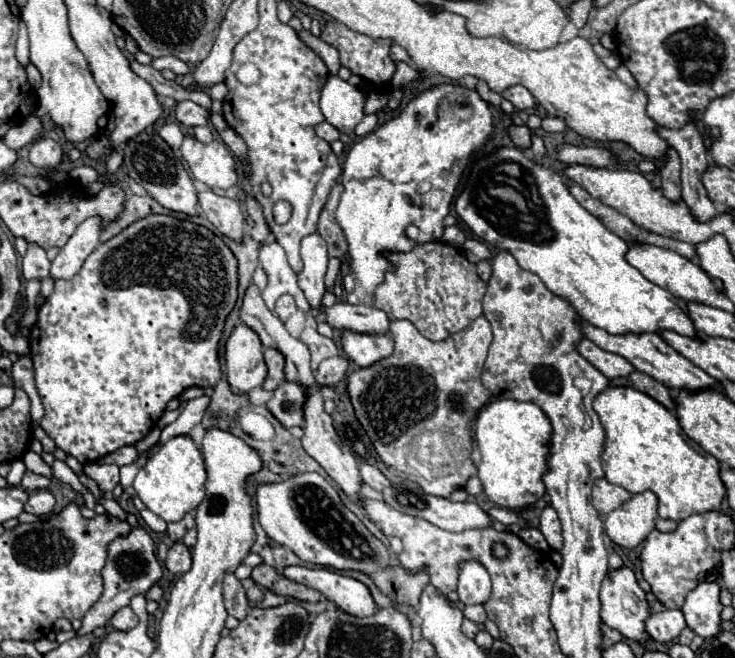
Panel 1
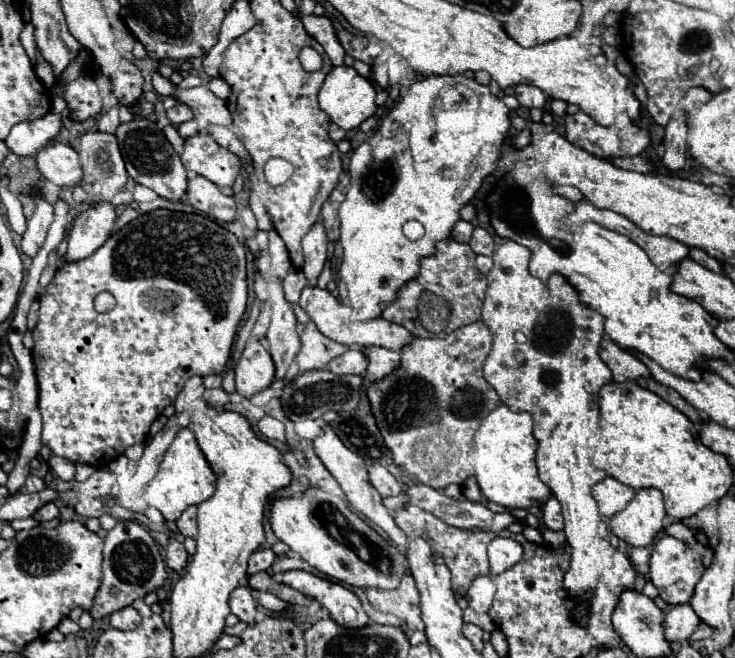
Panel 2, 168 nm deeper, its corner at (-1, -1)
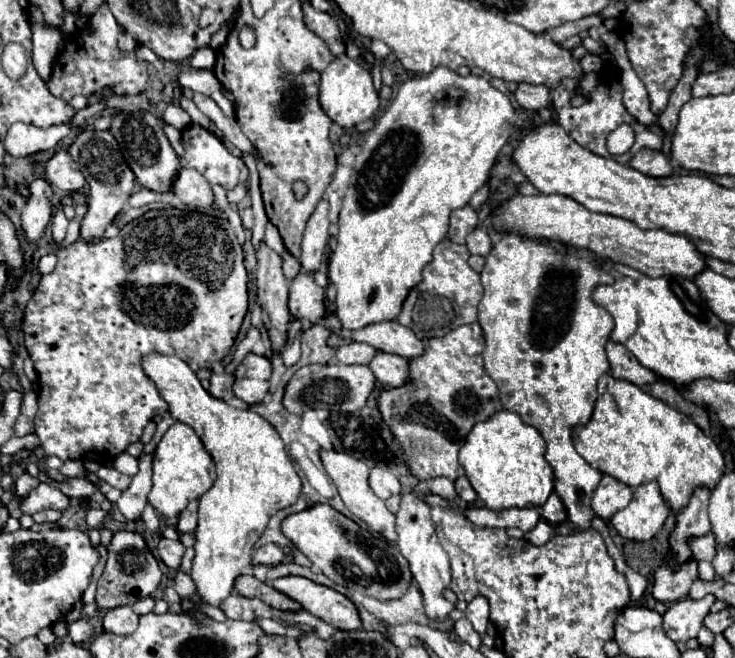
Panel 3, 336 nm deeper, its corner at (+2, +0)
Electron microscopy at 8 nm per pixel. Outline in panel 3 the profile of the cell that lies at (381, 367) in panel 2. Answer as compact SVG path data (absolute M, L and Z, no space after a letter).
M381 352L371 360L369 368L375 372L377 380L389 390L389 388L399 388L407 382L409 378L409 360L395 356L395 354L385 354Z

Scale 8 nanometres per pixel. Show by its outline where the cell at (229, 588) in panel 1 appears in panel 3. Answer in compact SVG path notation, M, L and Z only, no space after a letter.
M231 594L229 598L225 598L219 608L225 612L227 618L231 620L255 620L255 614L249 606L249 600L239 596L239 594Z

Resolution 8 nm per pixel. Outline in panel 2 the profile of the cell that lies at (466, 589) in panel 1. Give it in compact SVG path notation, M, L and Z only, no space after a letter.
M478 575L472 585L468 587L464 599L468 601L468 605L476 611L476 613L486 613L494 601L496 595L496 583L492 579L492 575Z

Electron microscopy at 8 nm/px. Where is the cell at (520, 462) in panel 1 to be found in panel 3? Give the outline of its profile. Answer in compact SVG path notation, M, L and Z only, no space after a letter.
M501 410L489 420L475 424L459 452L459 464L465 470L471 488L477 492L477 498L491 510L543 506L547 502L547 496L553 492L553 468L545 460L545 440L533 426L525 424L515 412Z

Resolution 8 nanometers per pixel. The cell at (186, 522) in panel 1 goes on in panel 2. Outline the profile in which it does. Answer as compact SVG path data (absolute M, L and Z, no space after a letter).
M192 505L192 507L188 507L182 515L180 515L180 519L176 521L176 529L184 535L184 537L194 537L196 535L196 507Z

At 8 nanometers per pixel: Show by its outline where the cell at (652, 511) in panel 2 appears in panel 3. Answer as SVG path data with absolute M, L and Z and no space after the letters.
M647 482L633 490L633 500L611 518L611 524L627 540L651 540L667 516L669 506L659 492L659 484Z

